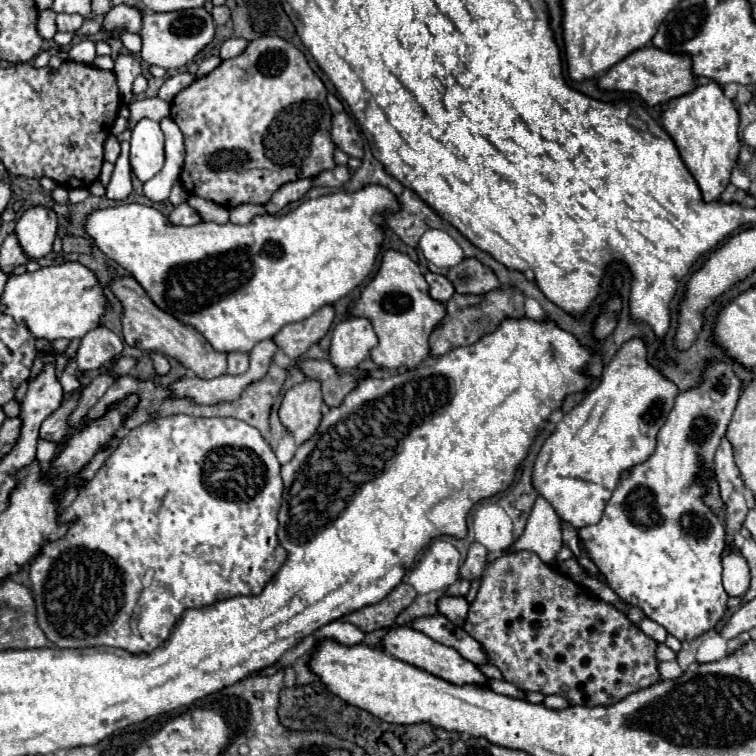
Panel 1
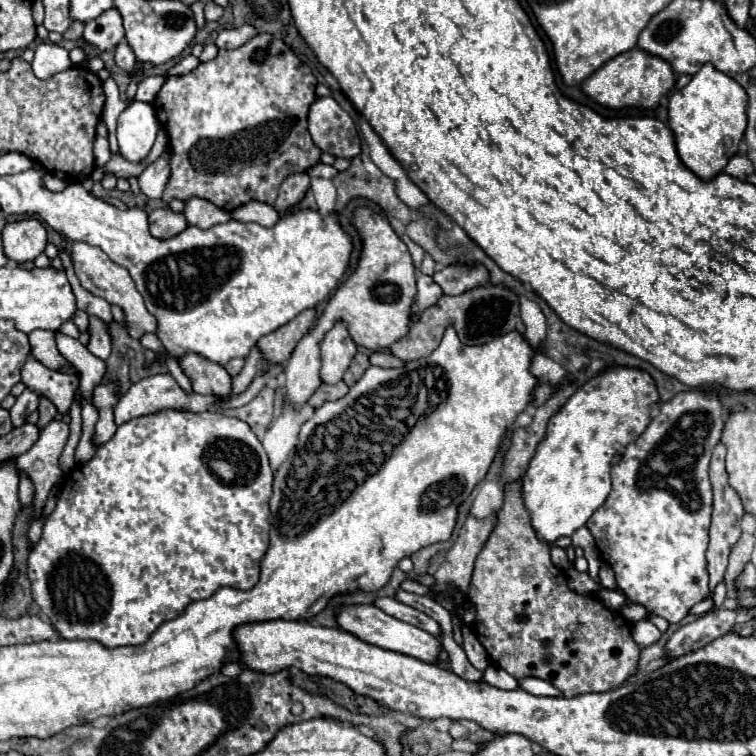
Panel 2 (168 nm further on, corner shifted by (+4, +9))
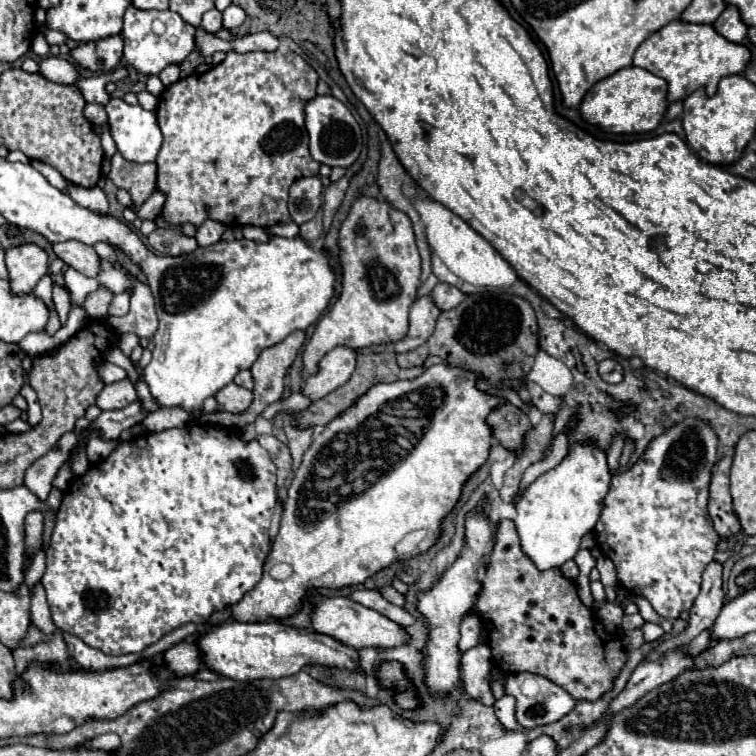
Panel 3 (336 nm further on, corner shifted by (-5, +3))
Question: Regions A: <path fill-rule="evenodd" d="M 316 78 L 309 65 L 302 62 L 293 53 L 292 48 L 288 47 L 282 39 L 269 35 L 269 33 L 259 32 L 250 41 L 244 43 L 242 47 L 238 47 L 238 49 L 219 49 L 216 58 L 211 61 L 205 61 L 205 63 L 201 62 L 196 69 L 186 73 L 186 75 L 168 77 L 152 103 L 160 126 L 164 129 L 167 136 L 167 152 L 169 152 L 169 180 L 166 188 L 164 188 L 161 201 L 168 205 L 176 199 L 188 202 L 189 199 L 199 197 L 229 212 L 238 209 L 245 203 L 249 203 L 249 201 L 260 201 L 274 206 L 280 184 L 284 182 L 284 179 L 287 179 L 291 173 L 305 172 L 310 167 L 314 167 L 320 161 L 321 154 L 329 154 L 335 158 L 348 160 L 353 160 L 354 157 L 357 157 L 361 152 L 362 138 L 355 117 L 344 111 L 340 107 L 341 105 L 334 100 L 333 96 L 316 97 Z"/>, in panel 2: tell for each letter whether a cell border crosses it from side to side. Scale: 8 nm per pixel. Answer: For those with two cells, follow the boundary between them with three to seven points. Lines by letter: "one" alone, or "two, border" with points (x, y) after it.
A: two, border (317, 98), (309, 105), (307, 111), (307, 133), (321, 153)

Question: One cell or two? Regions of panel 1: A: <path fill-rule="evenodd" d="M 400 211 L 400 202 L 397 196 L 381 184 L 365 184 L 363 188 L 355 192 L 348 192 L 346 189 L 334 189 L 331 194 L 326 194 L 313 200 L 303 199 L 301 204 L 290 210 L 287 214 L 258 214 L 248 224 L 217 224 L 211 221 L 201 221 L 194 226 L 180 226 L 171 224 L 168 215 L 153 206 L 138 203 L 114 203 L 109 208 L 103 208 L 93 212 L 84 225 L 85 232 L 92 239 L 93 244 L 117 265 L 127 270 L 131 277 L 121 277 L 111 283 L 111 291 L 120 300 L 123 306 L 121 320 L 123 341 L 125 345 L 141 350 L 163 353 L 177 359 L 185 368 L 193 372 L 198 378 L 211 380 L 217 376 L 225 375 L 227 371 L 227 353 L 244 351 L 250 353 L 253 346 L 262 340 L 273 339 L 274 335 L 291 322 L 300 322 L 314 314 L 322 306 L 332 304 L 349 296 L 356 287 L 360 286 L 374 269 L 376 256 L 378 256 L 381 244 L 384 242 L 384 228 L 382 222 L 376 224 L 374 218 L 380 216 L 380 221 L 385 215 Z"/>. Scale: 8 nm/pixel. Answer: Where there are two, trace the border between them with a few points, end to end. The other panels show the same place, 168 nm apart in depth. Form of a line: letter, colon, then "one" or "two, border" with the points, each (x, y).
A: two, border (131, 277), (134, 278), (160, 308), (193, 326), (216, 349), (226, 353)

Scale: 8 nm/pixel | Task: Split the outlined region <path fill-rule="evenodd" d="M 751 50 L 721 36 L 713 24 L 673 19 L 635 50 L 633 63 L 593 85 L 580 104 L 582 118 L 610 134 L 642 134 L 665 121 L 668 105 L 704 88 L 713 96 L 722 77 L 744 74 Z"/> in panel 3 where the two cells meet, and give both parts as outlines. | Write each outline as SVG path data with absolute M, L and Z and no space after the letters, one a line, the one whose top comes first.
M673 19L655 31L635 50L633 63L647 69L668 83L668 100L685 100L693 91L704 88L713 96L722 77L744 74L751 61L751 50L743 44L733 44L721 36L713 24L691 23Z
M629 65L593 85L580 104L580 112L584 120L598 126L603 132L609 132L610 134L642 134L654 130L665 121L668 105L670 104L667 94L668 83L665 79L653 75L647 69Z

